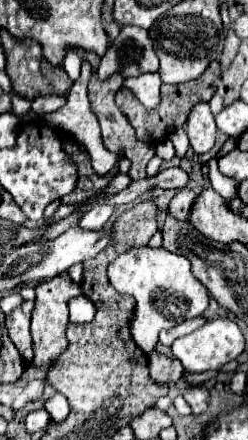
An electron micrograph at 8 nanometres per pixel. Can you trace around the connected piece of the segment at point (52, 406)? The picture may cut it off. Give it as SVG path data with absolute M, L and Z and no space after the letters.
M56 394L56 396L48 398L46 404L44 404L44 408L46 408L46 412L50 414L52 424L60 424L60 420L66 420L66 416L70 414L68 400L66 400L62 394Z

